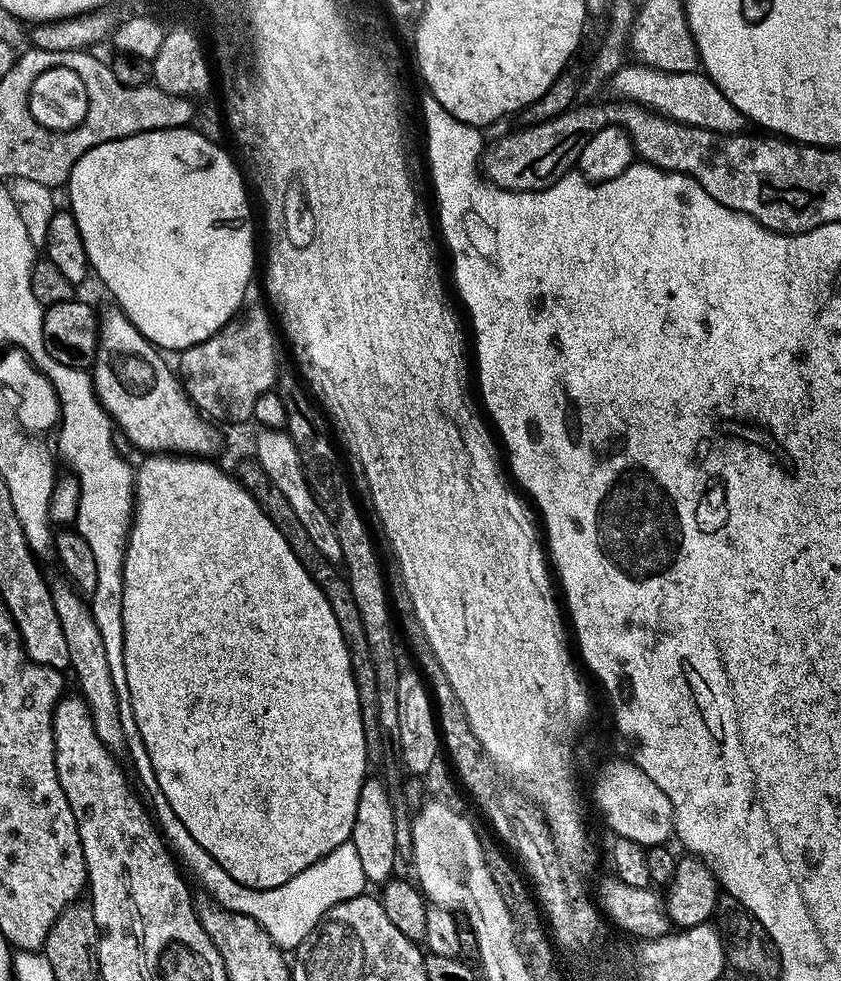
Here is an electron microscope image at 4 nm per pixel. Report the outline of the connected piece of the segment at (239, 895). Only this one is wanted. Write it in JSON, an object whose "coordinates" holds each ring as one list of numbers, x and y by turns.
{"coordinates":[[350,846,330,850,330,854,302,870,302,874,298,874,294,880,286,882,281,888,247,888,234,882,234,878,230,878,230,874,226,874,226,870,222,870,222,866,218,866,214,858,210,858,210,854,197,851,195,855,192,868,200,875,205,890,209,892,205,893,227,912,237,912,257,920,266,930,266,934,270,934,273,942,284,950,296,949,304,941,304,936,310,934,313,926,329,910,361,895,366,888,358,850]]}

